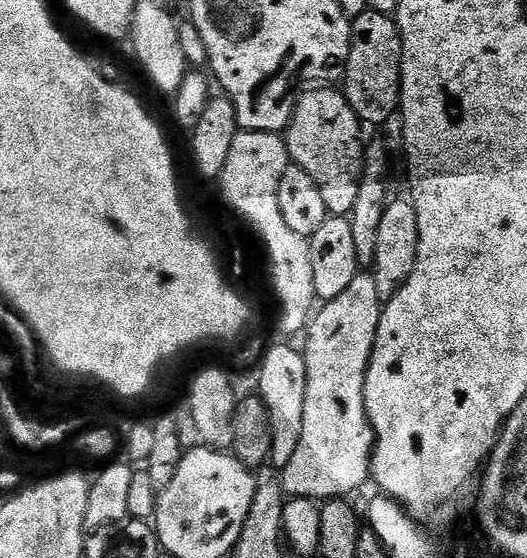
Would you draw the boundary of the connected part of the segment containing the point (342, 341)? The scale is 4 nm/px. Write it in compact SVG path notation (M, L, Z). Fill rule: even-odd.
M368 270L361 271L354 282L350 282L350 286L338 294L338 298L327 301L321 308L324 309L321 312L319 309L311 317L303 337L302 351L308 382L306 406L302 410L302 432L294 456L282 471L284 491L289 497L304 497L315 502L351 497L355 488L362 487L370 480L370 461L376 434L368 422L368 411L364 405L364 383L382 311L380 288Z

